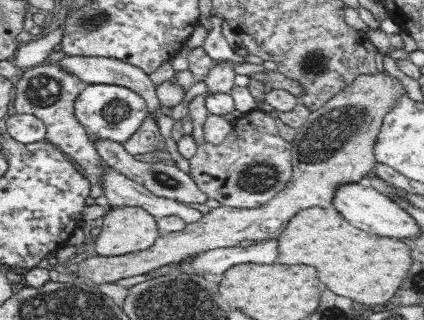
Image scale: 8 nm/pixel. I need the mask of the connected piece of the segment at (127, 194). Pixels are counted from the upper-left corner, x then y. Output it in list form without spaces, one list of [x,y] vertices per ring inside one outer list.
[[[106,169],[100,185],[108,198],[108,204],[116,207],[135,207],[145,209],[157,219],[166,215],[178,215],[186,224],[195,223],[203,214],[181,202],[165,197],[158,197],[142,184],[122,175],[114,169]]]

